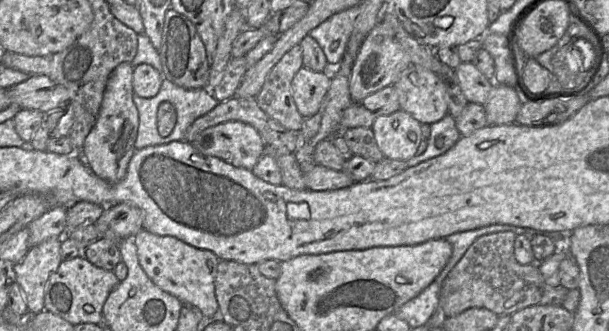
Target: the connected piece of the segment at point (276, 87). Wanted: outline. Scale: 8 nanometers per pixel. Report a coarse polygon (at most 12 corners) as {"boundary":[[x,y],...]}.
{"boundary":[[296,45],[272,68],[256,97],[293,131],[304,122],[291,93],[302,67]]}

